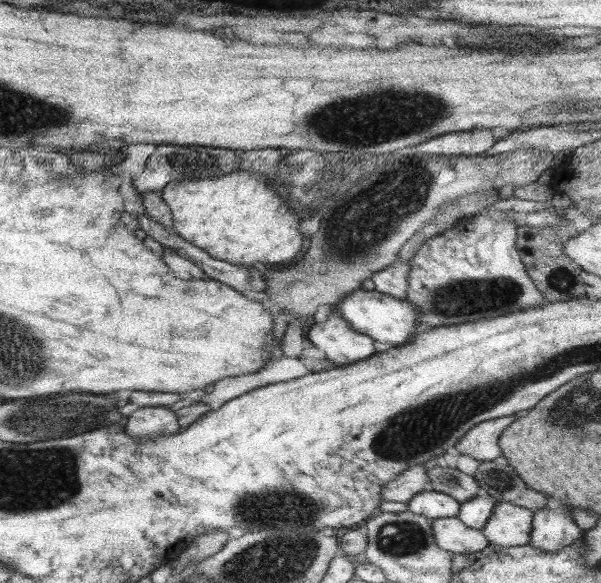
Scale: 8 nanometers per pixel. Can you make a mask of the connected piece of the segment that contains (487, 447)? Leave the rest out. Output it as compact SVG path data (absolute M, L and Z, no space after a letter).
M528 410L517 412L513 415L505 417L497 417L487 421L481 421L477 425L473 425L454 447L461 455L469 455L475 461L491 461L500 457L500 453L496 452L496 444L501 436L501 432L511 422L517 418L525 416Z

